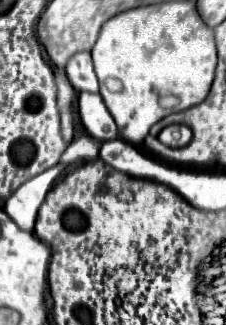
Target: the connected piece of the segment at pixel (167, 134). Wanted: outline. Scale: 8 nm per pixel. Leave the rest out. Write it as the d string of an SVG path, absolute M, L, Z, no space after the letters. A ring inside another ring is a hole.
M168 125L160 131L158 139L168 147L184 147L192 139L192 131L186 125Z

